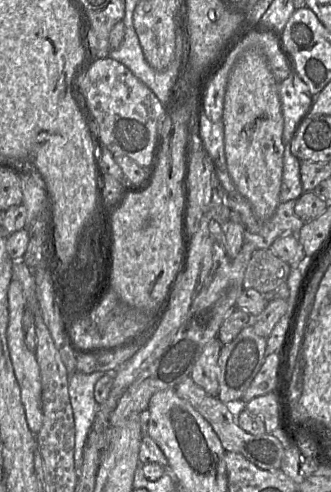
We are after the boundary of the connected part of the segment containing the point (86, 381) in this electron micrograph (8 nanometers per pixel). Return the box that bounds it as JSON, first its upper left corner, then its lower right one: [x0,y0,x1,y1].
[68,370,106,468]

